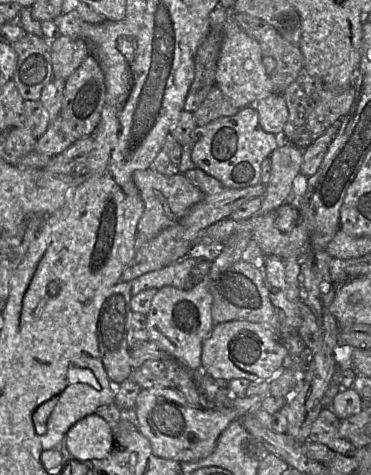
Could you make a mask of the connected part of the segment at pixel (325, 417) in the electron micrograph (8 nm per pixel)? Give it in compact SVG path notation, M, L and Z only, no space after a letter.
M323 408L312 424L308 440L321 443L336 453L355 449L350 442L340 438L340 420L332 409Z

